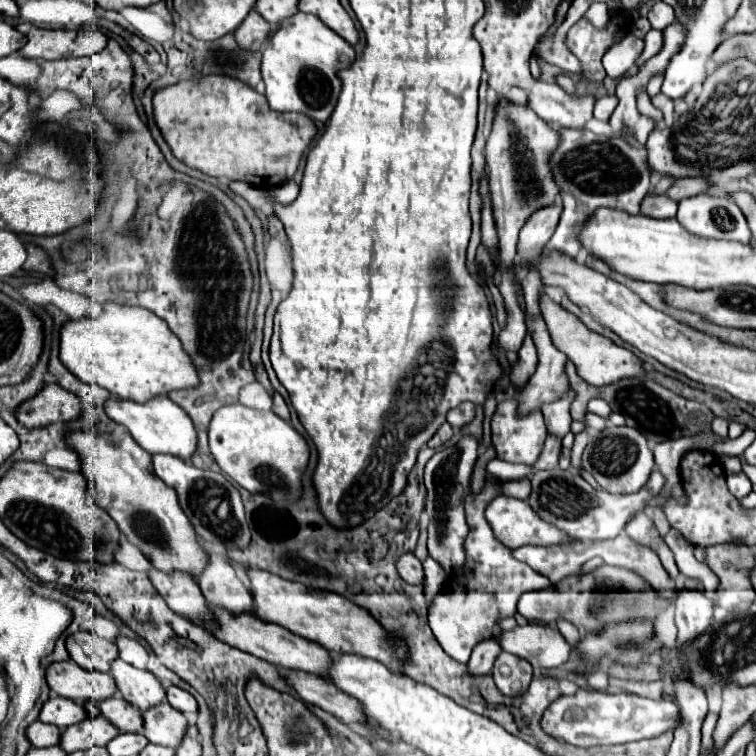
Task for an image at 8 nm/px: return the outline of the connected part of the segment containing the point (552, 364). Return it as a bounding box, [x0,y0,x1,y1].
[519,318,567,414]

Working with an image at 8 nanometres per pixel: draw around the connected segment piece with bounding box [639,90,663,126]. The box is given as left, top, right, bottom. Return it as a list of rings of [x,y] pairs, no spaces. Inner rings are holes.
[[[643,90],[643,94],[639,96],[639,110],[641,110],[643,114],[651,116],[651,118],[655,120],[655,124],[657,124],[657,126],[661,126],[663,116],[661,116],[661,112],[659,112],[657,108],[653,108],[653,104],[651,104],[651,100],[649,100],[649,96],[647,96],[647,92],[645,92],[645,90]]]

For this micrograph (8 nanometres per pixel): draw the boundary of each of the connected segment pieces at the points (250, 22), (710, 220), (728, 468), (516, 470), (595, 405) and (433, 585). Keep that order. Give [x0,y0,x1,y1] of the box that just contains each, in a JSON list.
[[233,10,271,52],[677,194,751,242],[722,456,742,475],[487,458,529,480],[589,398,611,418],[422,558,445,606]]

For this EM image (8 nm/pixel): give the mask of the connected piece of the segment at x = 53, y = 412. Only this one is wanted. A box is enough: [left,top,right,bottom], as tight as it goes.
[15,382,81,428]

